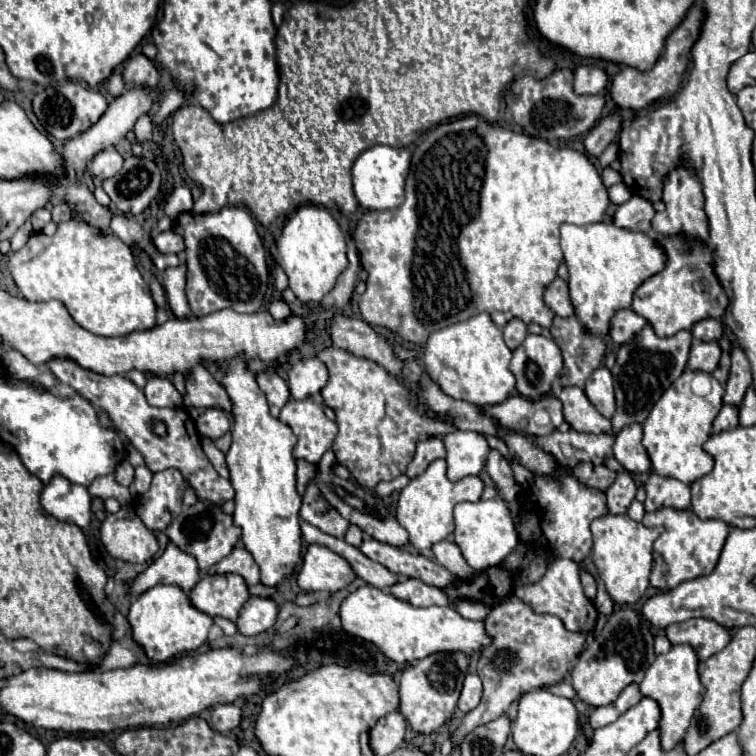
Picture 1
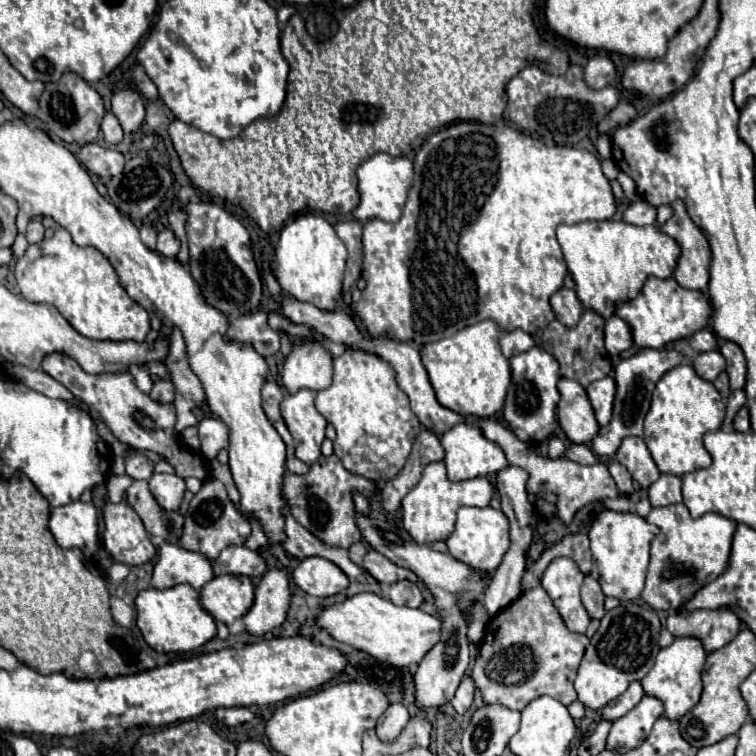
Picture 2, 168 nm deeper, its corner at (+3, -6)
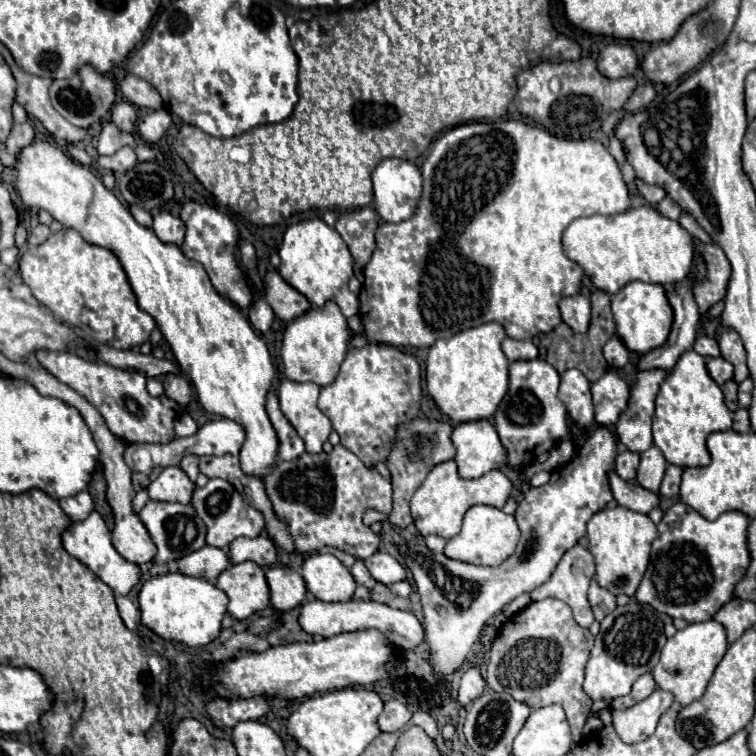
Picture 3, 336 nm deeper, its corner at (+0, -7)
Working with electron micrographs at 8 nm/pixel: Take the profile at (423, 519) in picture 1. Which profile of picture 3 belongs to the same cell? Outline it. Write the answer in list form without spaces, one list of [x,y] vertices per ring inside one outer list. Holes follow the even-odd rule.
[[[444,461],[436,465],[426,481],[418,487],[418,491],[410,499],[410,509],[414,517],[414,525],[422,537],[426,535],[440,535],[444,539],[452,539],[460,533],[462,517],[472,505],[490,505],[502,509],[512,495],[512,481],[502,471],[490,471],[478,479],[462,479],[458,475],[456,461]]]

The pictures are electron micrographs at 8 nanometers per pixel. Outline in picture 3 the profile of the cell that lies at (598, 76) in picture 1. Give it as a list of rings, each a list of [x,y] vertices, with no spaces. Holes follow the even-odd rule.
[[[610,43],[598,55],[598,71],[610,79],[630,77],[636,69],[638,57],[628,43]]]

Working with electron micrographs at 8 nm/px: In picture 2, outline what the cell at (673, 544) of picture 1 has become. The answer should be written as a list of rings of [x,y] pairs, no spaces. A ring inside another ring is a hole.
[[[685,504],[653,508],[645,520],[649,524],[655,524],[659,528],[659,534],[651,544],[651,562],[647,570],[645,590],[641,596],[655,610],[679,610],[685,600],[689,600],[701,586],[715,580],[727,568],[731,538],[737,524],[713,512],[701,518],[691,518]],[[671,574],[675,576],[665,578]]]

